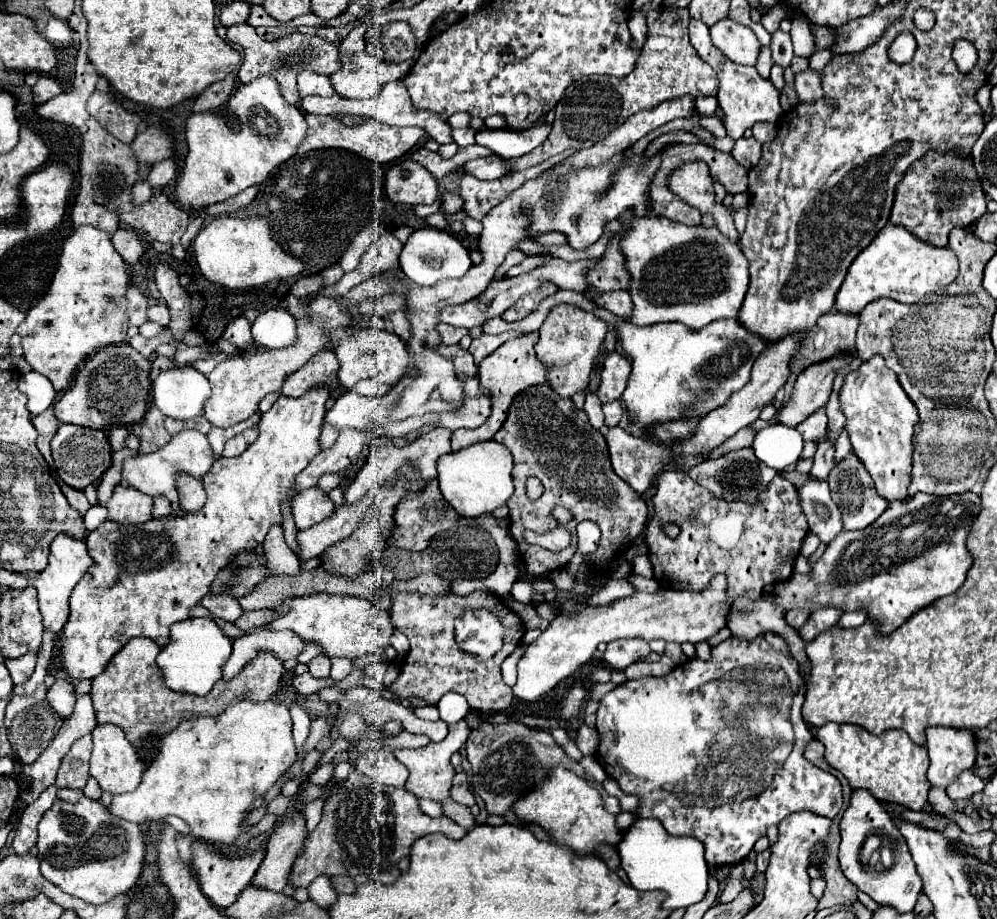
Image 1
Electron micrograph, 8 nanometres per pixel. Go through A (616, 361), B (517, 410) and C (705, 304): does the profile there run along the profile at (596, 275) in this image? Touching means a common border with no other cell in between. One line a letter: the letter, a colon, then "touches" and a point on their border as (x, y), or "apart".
A: apart
B: apart
C: touches (623, 259)

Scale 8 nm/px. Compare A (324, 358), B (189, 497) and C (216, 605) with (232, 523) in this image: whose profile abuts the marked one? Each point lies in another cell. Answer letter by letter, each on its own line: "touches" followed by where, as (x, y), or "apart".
A: touches (307, 390)
B: touches (205, 500)
C: touches (202, 596)

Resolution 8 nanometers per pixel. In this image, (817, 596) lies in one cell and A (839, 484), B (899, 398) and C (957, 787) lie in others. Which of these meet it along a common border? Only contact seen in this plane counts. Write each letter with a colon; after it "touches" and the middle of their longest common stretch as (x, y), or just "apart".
A: touches (869, 525)
B: touches (900, 501)
C: apart

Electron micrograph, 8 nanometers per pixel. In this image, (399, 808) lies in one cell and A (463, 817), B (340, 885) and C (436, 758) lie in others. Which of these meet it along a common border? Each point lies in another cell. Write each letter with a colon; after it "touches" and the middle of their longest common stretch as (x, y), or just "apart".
A: touches (455, 822)
B: touches (342, 875)
C: touches (410, 792)

